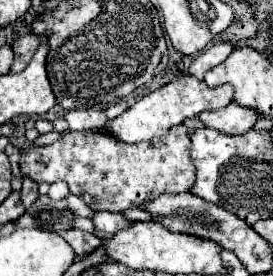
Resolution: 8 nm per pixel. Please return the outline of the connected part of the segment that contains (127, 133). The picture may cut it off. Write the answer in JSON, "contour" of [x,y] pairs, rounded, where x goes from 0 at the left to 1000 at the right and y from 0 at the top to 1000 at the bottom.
{"contour":[[[678,275],[626,290],[619,304],[590,312],[582,326],[524,348],[495,377],[480,377],[443,420],[407,435],[392,449],[392,471],[407,493],[421,493],[443,514],[516,514],[546,507],[560,493],[597,486],[612,464],[663,449],[678,428],[707,428],[744,399],[802,399],[832,384],[853,362],[853,319],[810,312],[810,319],[766,319],[744,290],[722,290],[714,275]]]}

